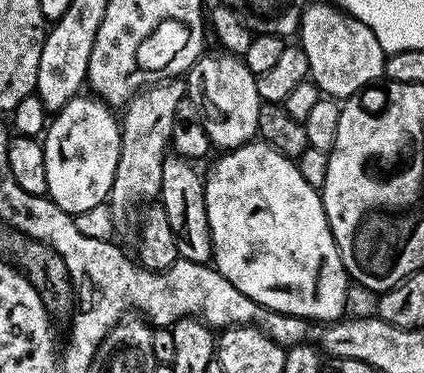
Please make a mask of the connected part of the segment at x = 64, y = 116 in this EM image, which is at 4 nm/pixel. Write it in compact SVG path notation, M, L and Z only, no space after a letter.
M90 94L72 97L58 112L53 113L45 129L46 167L50 178L49 199L60 210L77 214L92 206L107 203L110 187L120 158L122 129L115 109Z

